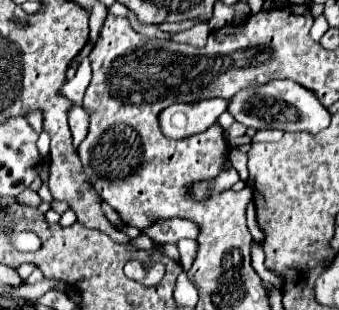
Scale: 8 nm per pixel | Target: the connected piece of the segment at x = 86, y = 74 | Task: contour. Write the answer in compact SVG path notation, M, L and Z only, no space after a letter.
M82 59L80 61L80 65L78 65L78 71L76 71L76 75L66 83L66 85L62 85L62 95L64 97L68 97L72 103L82 103L82 97L84 97L84 91L86 91L86 87L88 87L88 83L90 83L90 79L92 79L92 67L90 67L90 59Z

